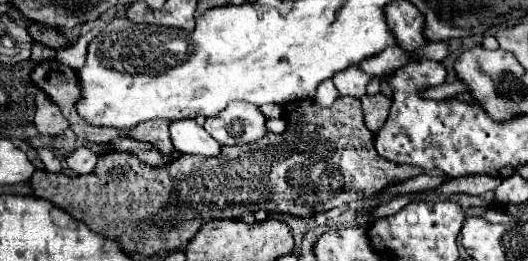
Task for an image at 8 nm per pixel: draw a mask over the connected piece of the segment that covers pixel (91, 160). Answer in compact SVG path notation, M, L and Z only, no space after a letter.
M85 147L73 151L73 153L67 157L69 169L73 169L73 171L79 173L79 175L89 173L89 171L95 167L95 163L97 163L97 155L95 155L91 149L85 149Z

